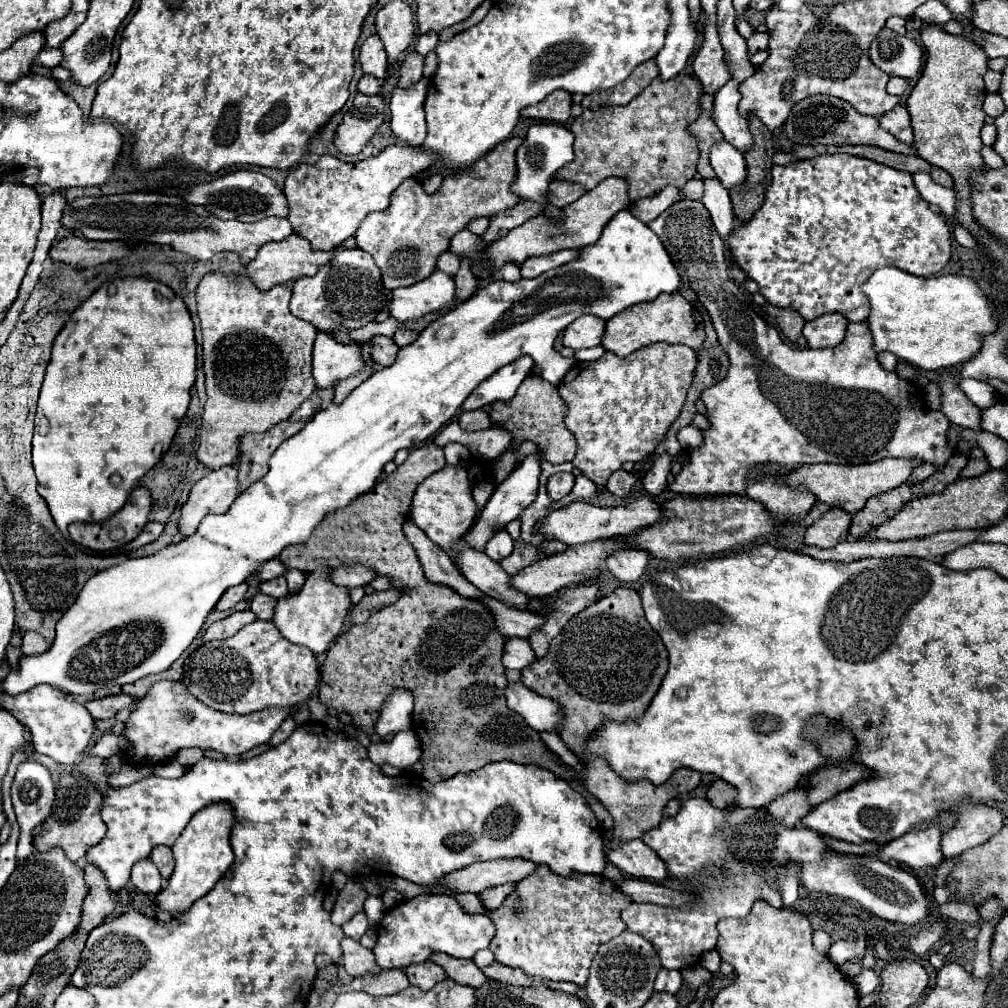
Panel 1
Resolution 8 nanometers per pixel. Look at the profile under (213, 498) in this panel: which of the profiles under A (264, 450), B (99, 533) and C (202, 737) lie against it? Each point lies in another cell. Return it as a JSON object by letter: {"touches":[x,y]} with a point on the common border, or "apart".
{"A":{"touches":[236,476]},"B":"apart","C":"apart"}

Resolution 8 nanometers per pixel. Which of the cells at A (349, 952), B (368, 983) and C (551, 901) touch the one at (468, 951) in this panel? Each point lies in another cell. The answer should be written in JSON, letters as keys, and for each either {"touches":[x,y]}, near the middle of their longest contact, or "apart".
{"A":{"touches":[374,959]},"B":{"touches":[391,968]},"C":{"touches":[494,927]}}

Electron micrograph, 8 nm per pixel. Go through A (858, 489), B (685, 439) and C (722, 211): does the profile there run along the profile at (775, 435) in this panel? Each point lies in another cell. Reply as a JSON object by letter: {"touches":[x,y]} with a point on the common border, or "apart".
{"A":{"touches":[858,463]},"B":{"touches":[697,445]},"C":{"touches":[712,221]}}

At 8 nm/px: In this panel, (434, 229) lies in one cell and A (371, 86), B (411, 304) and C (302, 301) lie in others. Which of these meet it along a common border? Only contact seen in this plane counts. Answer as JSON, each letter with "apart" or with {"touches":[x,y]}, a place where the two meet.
{"A":"apart","B":{"touches":[413,283]},"C":{"touches":[376,265]}}

